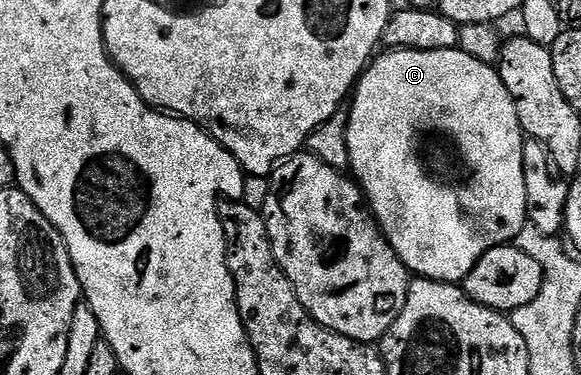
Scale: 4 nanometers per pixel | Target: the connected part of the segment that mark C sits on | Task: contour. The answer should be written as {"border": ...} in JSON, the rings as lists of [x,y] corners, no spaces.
{"border":[[[460,49],[435,52],[390,50],[384,54],[378,54],[370,62],[357,80],[357,86],[351,95],[353,107],[348,108],[347,127],[347,147],[351,153],[349,171],[365,192],[370,211],[405,268],[414,276],[423,279],[460,284],[471,273],[471,269],[475,269],[483,253],[487,253],[492,247],[512,244],[518,233],[527,226],[527,181],[523,177],[523,149],[527,136],[519,125],[515,101],[511,93],[507,93],[507,85],[503,85],[500,70],[496,66],[479,61]]]}

